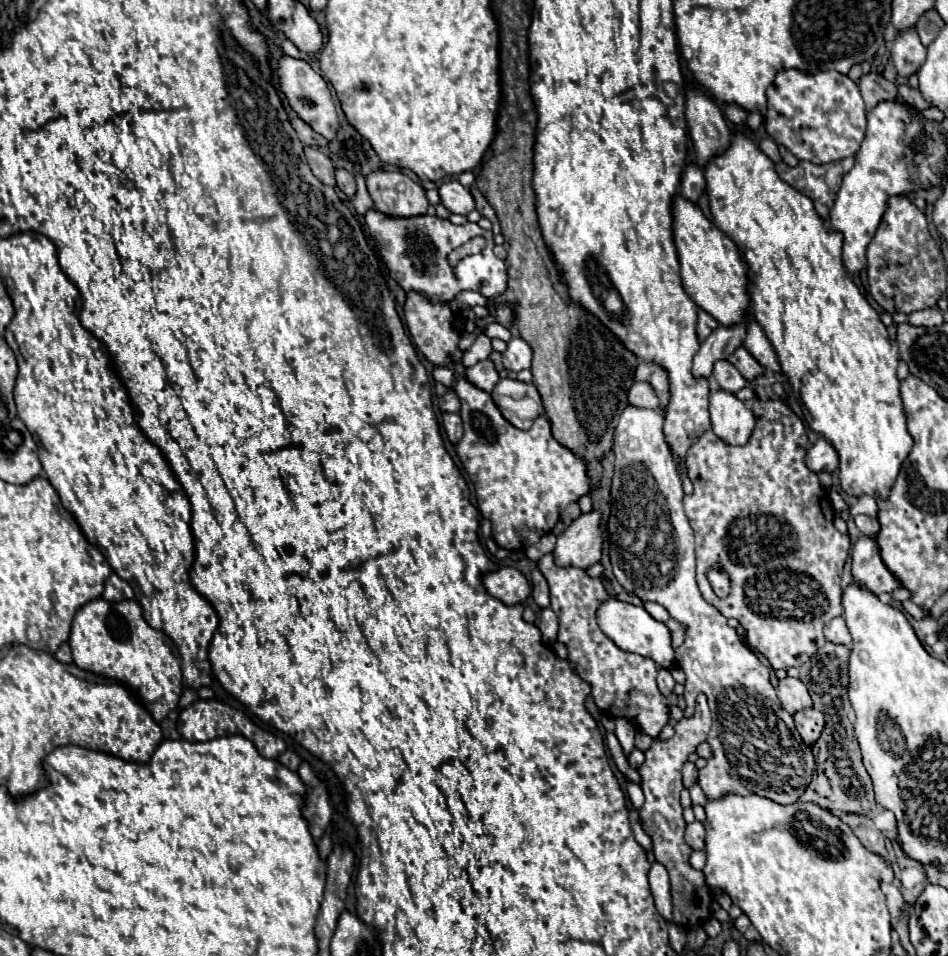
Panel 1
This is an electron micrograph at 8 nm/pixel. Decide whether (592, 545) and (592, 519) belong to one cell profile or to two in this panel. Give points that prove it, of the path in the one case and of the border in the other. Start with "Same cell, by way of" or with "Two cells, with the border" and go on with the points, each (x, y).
Same cell, by way of (587, 532)

